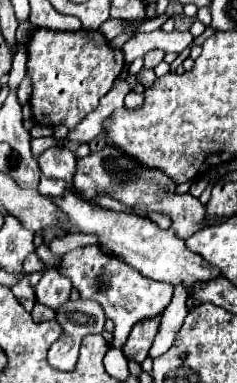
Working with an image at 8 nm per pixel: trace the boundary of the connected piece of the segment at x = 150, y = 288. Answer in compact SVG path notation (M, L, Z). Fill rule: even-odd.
M101 245L77 247L77 249L65 253L61 257L59 265L53 269L71 279L71 283L79 291L81 299L97 301L103 307L107 319L111 319L115 323L115 331L113 331L115 339L111 343L113 347L125 345L125 339L127 339L131 327L139 319L163 313L173 295L173 287L169 283L159 283L155 279L147 279L145 275L141 275L139 271L135 271L133 267L123 263L119 257L107 253Z

